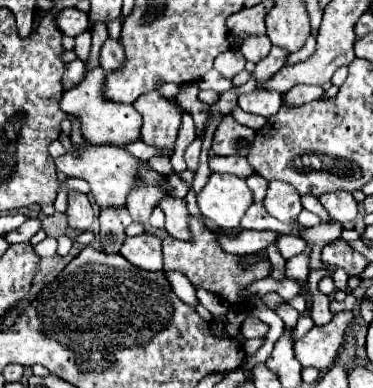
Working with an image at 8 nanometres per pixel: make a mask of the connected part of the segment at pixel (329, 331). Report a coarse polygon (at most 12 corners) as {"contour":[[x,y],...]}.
{"contour":[[338,311],[294,343],[302,367],[328,369],[352,311]]}

